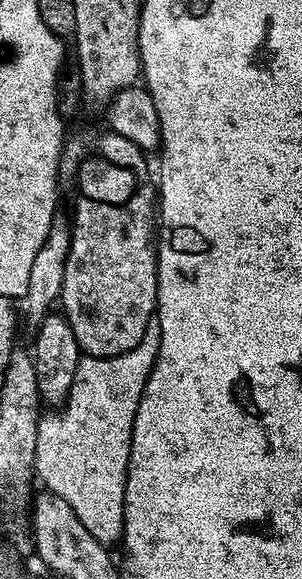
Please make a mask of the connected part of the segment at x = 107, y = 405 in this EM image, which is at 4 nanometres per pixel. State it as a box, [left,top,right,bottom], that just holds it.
[35,317,161,547]

